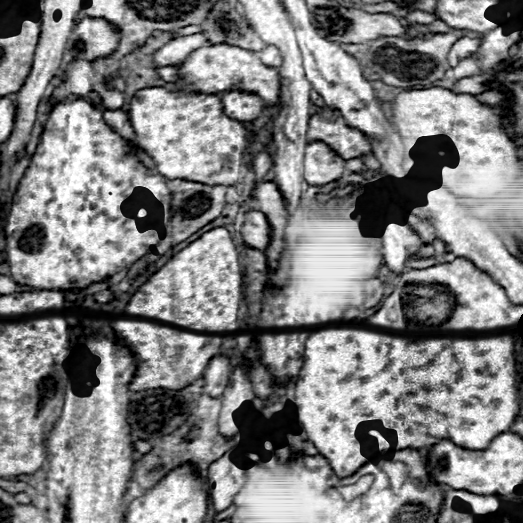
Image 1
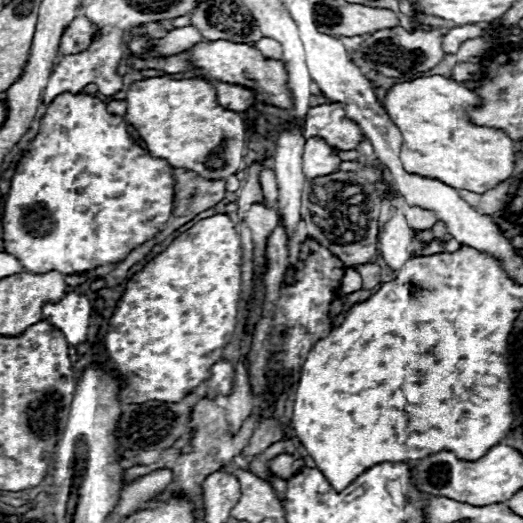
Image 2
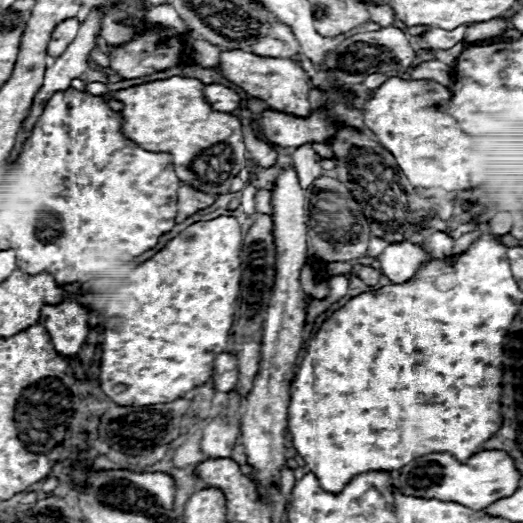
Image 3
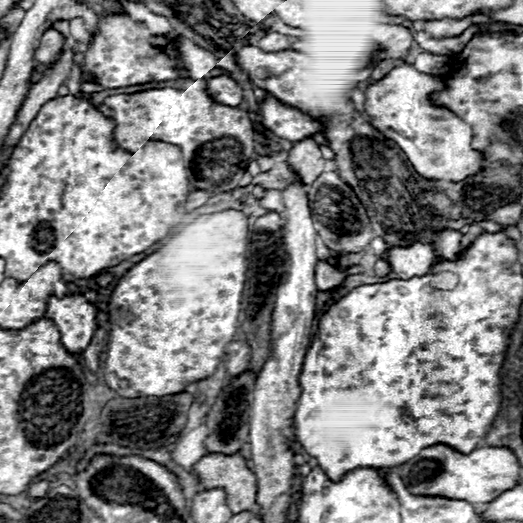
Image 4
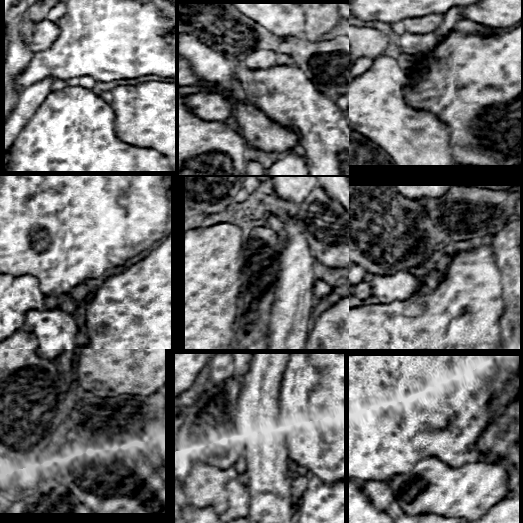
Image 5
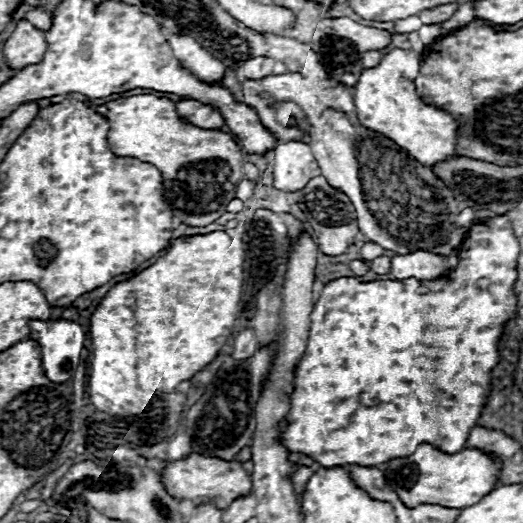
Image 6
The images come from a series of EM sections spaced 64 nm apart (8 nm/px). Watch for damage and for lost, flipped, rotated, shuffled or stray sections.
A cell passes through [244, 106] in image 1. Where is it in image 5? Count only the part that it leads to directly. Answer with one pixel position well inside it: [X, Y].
[212, 108]

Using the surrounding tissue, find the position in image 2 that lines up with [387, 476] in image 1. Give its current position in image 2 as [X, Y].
[387, 485]

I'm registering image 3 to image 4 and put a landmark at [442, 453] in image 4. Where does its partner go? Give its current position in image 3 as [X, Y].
[434, 461]

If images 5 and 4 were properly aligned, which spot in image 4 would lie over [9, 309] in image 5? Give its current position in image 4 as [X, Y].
[29, 297]

